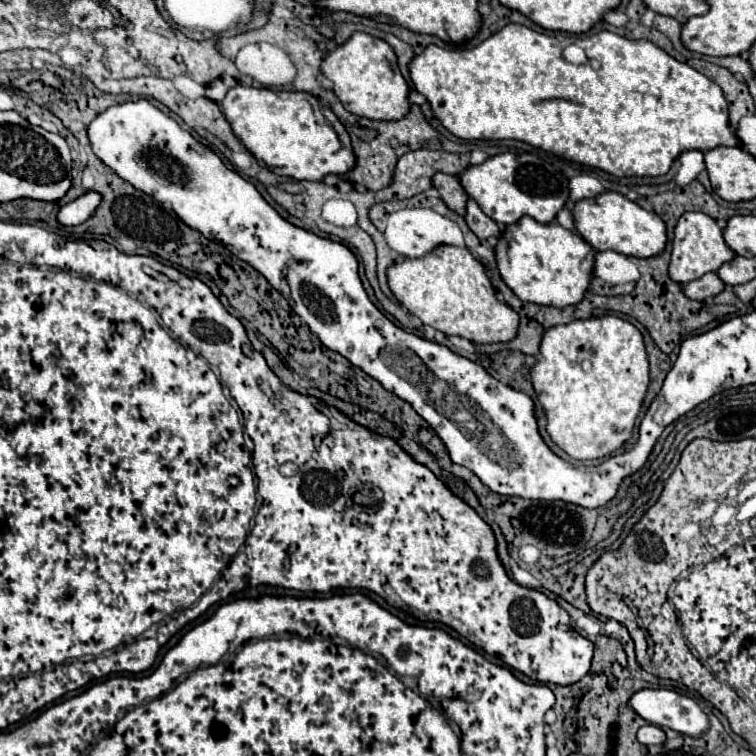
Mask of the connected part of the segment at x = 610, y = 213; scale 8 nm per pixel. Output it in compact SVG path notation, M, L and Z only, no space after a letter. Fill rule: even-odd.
M603 191L593 199L581 199L571 209L577 233L595 251L617 251L629 257L653 257L661 253L667 243L665 223L653 211L645 211L637 203L629 201L625 195L615 191Z

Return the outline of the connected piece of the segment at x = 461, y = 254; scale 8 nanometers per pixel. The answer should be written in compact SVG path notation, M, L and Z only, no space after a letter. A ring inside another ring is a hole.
M439 245L425 257L393 263L387 269L387 281L391 293L411 315L445 335L459 335L473 343L511 341L511 337L515 337L519 317L515 317L513 309L507 309L507 305L497 301L483 265L467 251L467 247Z

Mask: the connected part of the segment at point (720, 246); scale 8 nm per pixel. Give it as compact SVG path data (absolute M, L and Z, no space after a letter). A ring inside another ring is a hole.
M685 211L677 225L675 225L675 239L673 239L673 251L669 261L669 277L677 283L693 281L695 277L701 277L703 273L717 271L719 265L731 261L735 253L725 245L723 231L717 227L715 219L711 219L705 213L699 211Z

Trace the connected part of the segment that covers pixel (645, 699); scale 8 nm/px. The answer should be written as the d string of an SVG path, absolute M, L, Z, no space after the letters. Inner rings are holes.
M643 689L631 697L631 707L647 723L673 729L687 737L701 737L709 731L709 719L701 707L669 689Z

